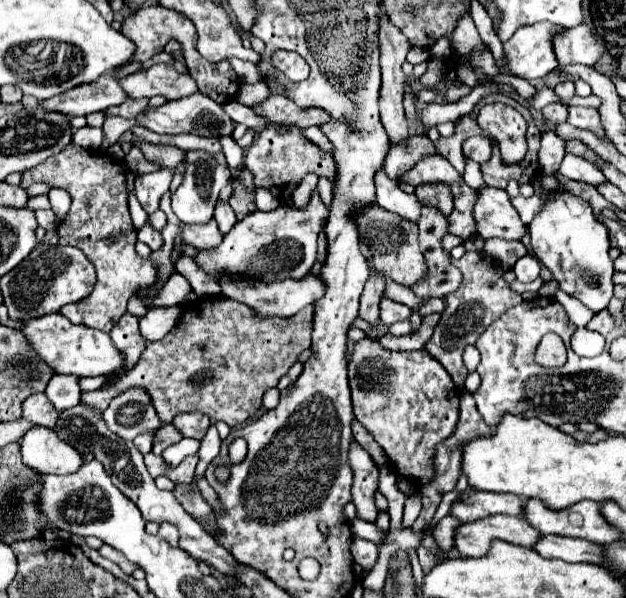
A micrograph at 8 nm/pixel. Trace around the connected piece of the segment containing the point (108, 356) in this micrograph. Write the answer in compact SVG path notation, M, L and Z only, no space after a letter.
M61 313L23 319L21 331L27 337L29 351L33 351L41 361L45 361L55 373L75 375L75 377L109 375L113 369L119 369L123 365L123 357L109 341L109 333L103 333L87 325L75 325Z

